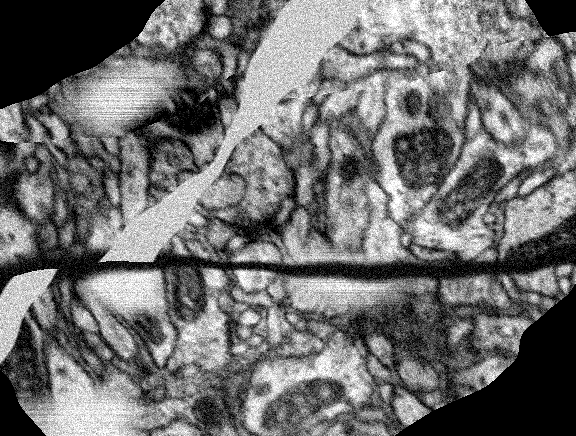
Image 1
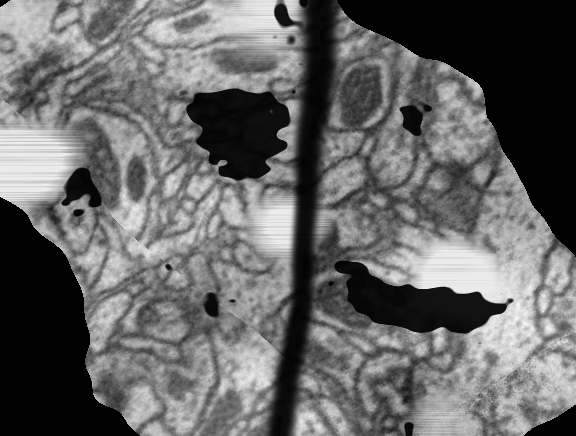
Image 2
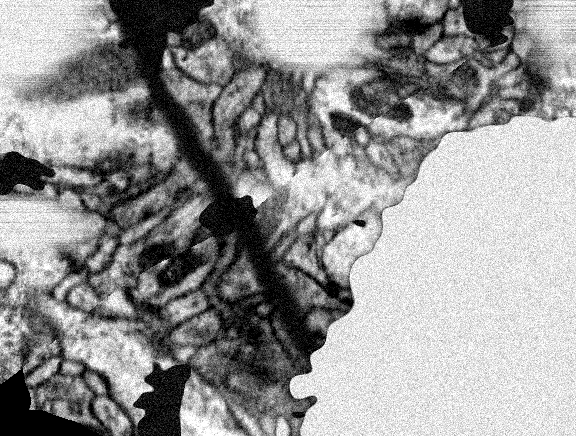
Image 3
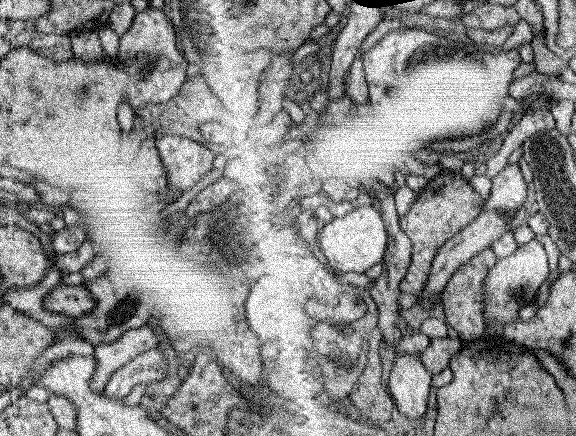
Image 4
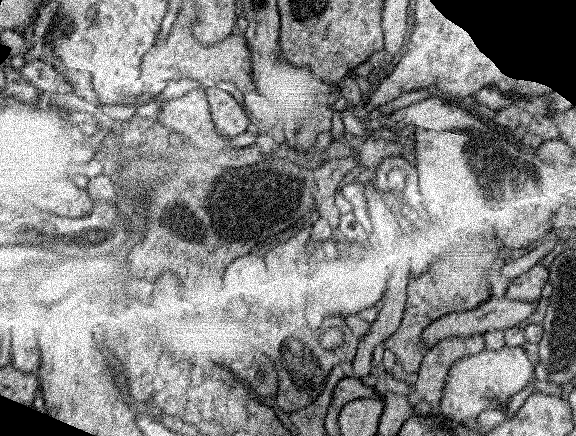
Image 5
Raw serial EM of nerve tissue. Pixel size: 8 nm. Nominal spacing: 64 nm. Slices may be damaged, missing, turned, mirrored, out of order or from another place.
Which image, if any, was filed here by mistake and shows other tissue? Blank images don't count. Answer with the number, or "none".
none

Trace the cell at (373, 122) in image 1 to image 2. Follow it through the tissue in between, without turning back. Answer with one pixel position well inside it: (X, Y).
(407, 258)

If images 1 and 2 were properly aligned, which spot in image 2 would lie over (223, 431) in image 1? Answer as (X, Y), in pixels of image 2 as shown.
(78, 91)

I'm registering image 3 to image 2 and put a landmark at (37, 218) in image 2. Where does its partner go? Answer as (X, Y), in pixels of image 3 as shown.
(409, 13)

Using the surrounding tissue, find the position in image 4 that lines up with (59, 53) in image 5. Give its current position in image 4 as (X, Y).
(35, 162)

